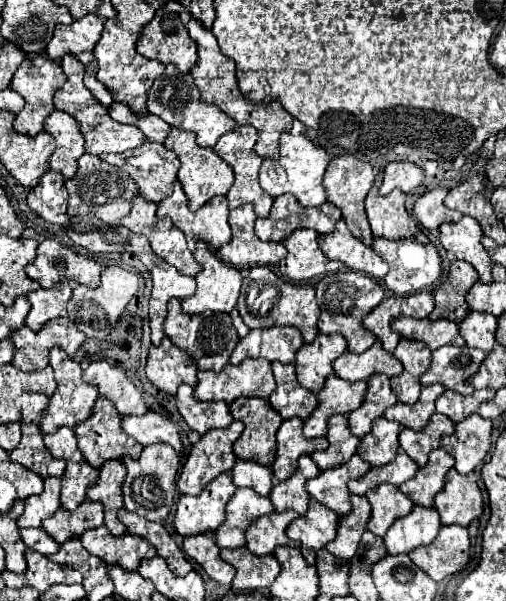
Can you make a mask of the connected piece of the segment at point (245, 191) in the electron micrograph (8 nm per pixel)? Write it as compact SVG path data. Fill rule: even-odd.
M241 125L241 127L235 127L233 131L227 131L219 141L217 145L213 147L213 151L227 163L233 167L235 171L235 183L233 187L229 189L227 193L227 201L229 201L229 209L235 209L239 205L245 205L245 203L251 203L255 207L255 213L257 217L267 217L271 207L273 207L273 197L267 195L261 187L259 187L259 181L257 181L257 171L261 167L261 157L255 153L255 141L257 141L257 131L249 125Z

